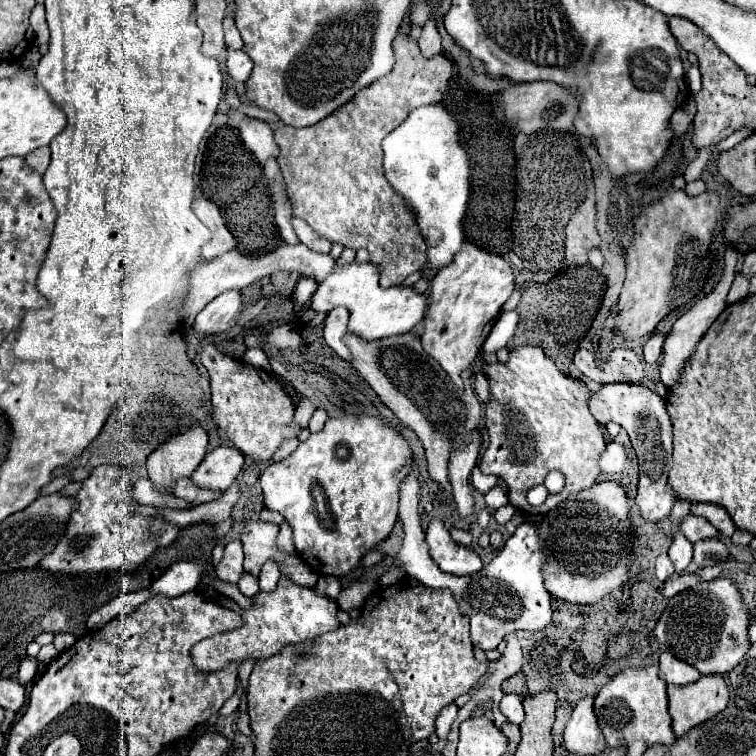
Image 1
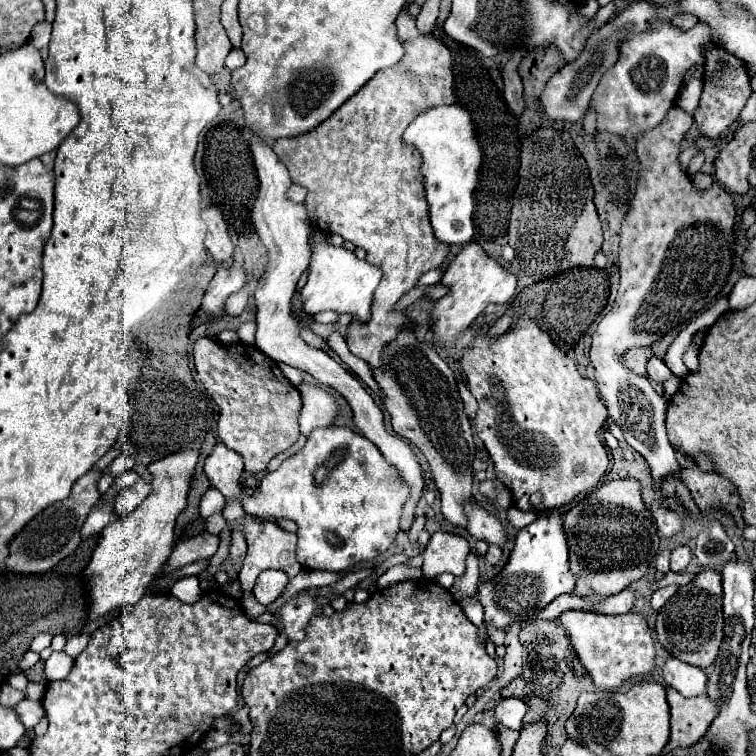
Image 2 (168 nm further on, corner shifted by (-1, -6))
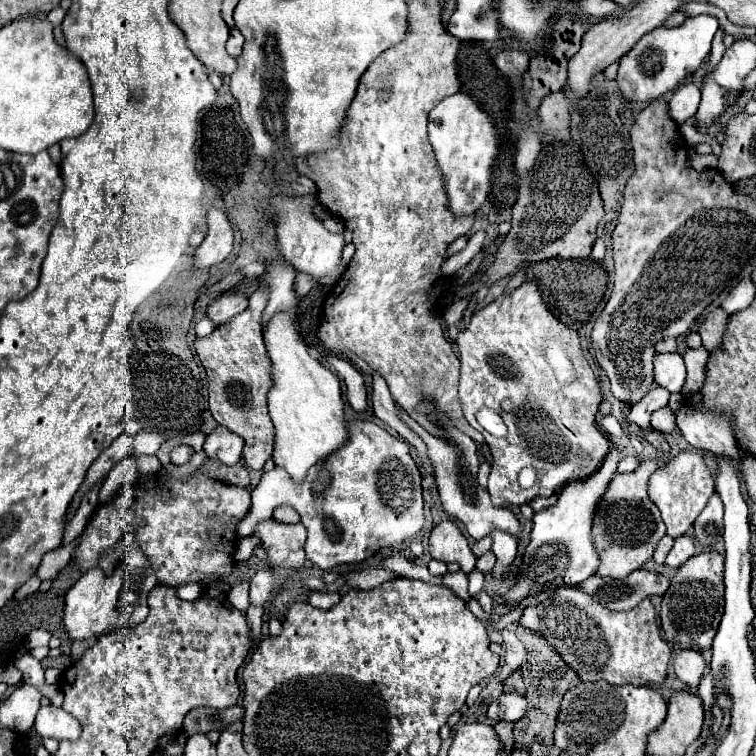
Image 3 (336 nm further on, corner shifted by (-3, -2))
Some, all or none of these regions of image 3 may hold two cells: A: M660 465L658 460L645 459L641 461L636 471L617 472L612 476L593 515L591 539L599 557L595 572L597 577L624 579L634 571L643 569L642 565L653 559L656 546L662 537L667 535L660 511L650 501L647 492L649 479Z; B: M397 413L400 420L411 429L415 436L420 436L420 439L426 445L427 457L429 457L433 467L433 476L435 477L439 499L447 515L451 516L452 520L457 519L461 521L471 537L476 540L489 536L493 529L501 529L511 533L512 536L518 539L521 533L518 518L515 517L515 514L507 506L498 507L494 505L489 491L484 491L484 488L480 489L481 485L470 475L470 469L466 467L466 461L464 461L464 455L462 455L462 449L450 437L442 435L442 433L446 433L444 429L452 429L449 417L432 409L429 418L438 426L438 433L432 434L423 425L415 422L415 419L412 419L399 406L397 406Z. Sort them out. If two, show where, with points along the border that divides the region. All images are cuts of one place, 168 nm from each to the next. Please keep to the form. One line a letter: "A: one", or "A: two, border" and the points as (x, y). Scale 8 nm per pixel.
A: one
B: one

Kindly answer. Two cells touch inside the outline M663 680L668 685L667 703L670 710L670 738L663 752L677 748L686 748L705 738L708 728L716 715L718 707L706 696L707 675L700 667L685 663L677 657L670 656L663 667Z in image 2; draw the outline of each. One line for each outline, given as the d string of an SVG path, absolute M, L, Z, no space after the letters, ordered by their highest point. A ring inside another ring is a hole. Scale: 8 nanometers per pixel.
M670 656L663 667L663 680L684 697L706 694L707 675L700 667Z
M667 688L667 703L670 710L670 738L663 752L686 748L705 738L718 707L706 694L684 697L676 689Z

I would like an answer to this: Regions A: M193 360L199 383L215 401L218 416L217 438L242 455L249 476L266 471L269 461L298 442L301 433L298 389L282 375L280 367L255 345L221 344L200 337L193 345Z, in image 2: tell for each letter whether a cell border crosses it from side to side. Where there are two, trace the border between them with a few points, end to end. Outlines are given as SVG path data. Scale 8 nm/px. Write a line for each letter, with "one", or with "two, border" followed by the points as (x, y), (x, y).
A: one

